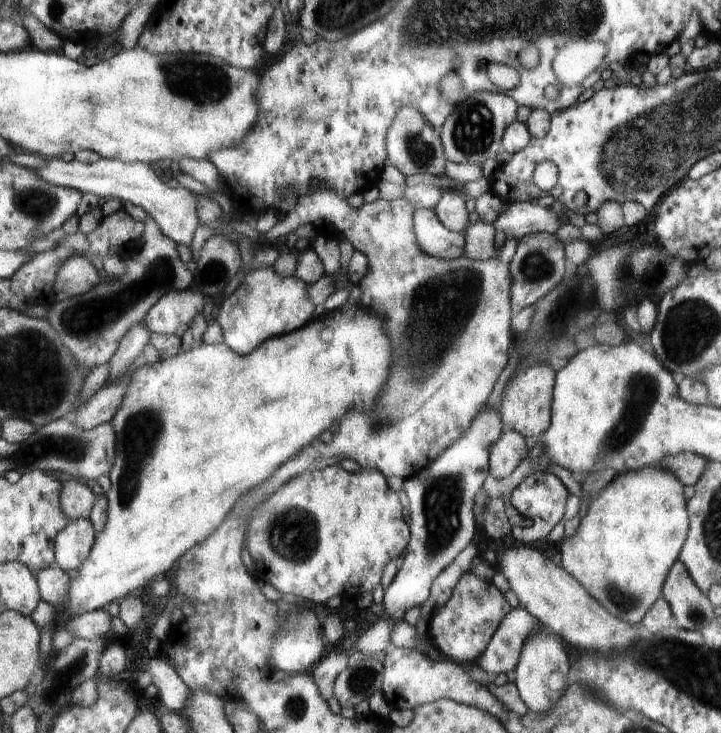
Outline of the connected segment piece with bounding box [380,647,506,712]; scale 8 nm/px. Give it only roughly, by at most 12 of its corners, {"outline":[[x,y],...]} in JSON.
{"outline":[[395,647],[381,660],[391,709],[450,699],[506,712],[464,667]]}

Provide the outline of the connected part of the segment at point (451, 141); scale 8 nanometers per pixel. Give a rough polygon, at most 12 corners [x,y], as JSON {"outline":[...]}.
{"outline":[[478,91],[439,135],[445,160],[482,166],[503,151],[517,101]]}

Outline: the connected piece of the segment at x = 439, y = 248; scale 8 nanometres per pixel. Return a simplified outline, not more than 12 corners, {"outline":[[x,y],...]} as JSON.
{"outline":[[416,209],[413,225],[425,253],[464,256],[465,233],[446,228],[434,209]]}

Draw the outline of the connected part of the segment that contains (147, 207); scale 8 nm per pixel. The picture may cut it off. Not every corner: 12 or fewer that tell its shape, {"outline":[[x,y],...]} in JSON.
{"outline":[[47,159],[52,185],[141,206],[189,248],[199,196],[148,163]]}

